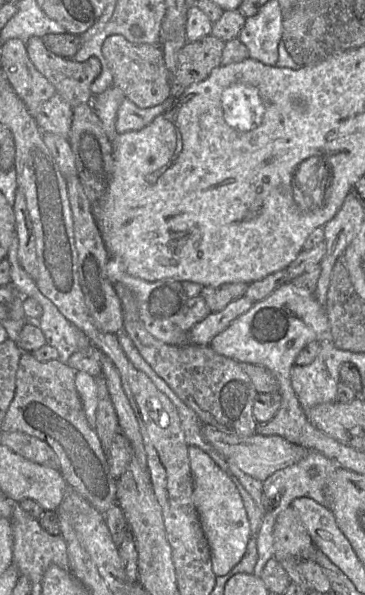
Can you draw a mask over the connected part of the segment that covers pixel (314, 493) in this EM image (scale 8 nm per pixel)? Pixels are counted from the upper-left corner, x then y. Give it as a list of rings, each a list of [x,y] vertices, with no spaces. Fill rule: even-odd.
[[[310,450],[297,463],[277,470],[271,482],[263,485],[264,494],[272,502],[277,494],[281,495],[279,505],[274,509],[276,517],[299,497],[308,497],[327,506],[324,489],[328,478],[338,467],[338,463],[321,452]]]

